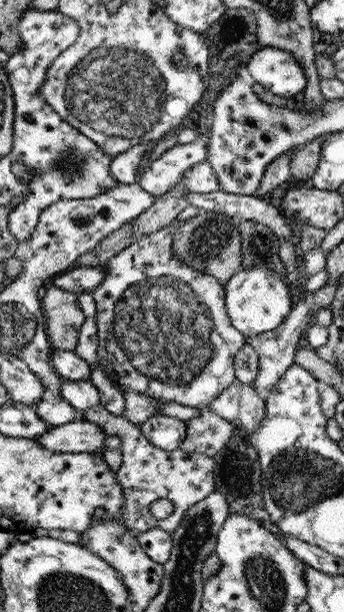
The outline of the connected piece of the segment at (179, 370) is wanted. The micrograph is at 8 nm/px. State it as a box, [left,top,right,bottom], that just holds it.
[90,219,246,409]

